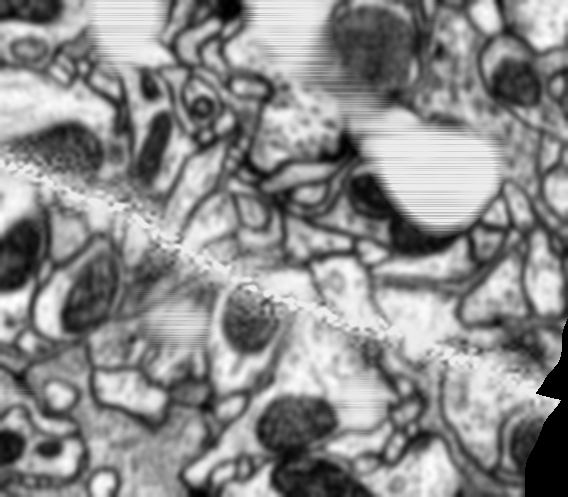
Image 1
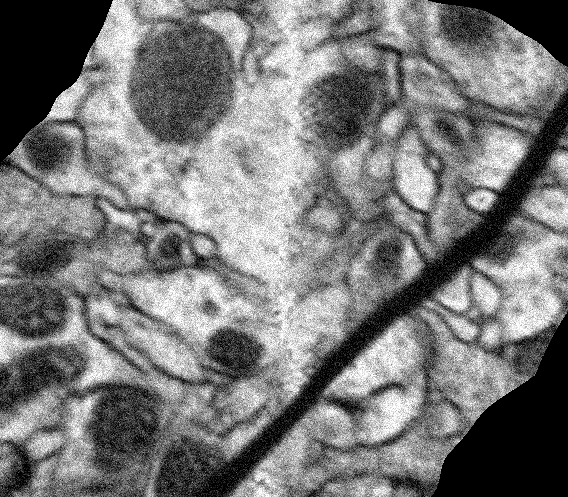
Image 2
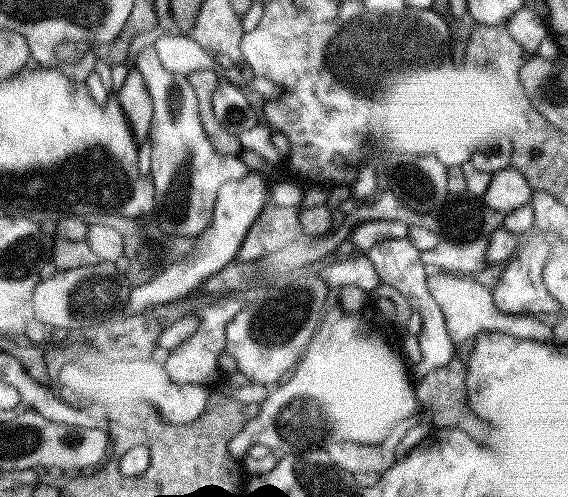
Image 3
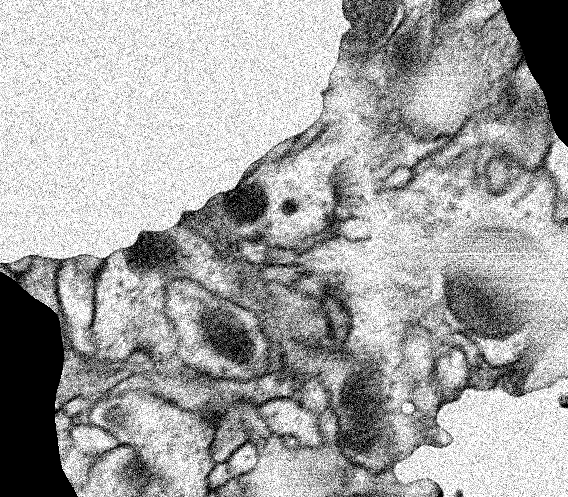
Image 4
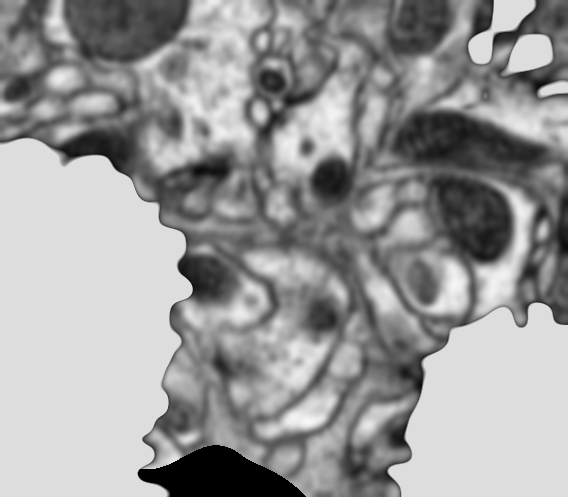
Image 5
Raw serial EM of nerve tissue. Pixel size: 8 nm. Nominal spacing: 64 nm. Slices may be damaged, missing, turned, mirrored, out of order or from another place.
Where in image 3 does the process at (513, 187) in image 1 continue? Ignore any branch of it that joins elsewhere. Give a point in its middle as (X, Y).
(551, 218)

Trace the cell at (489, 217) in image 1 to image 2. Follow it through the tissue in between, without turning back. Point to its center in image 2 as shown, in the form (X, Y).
(426, 82)

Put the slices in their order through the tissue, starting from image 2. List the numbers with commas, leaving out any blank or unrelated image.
2, 4, 5, 3, 1

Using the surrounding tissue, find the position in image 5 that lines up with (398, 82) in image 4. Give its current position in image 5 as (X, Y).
(348, 15)

